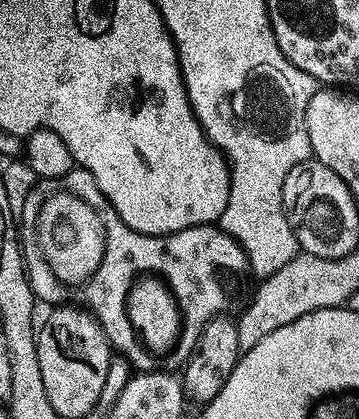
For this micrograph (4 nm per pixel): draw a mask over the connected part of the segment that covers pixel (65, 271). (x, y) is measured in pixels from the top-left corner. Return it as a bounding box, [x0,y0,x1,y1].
[36,190,105,286]

